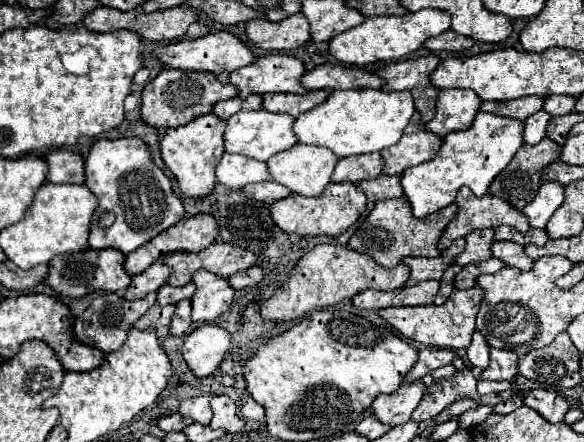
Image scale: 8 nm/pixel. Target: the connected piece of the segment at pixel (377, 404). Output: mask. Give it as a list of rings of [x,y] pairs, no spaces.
[[[413,381],[413,383],[403,383],[397,391],[393,393],[383,393],[377,395],[371,409],[375,417],[385,423],[385,425],[401,425],[411,419],[413,411],[417,409],[423,393],[425,393],[425,383],[423,381]]]

